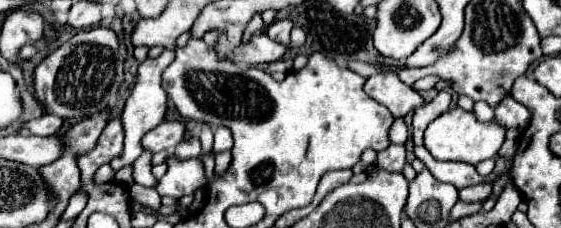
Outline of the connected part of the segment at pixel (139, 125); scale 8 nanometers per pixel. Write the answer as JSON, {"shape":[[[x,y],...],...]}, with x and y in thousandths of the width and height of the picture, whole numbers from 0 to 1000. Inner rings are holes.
{"shape":[[[294,215],[292,228],[278,263],[257,263],[246,298],[246,351],[235,386],[235,412],[228,421],[225,439],[225,465],[221,465],[221,491],[217,491],[217,553],[221,553],[221,658],[214,684],[207,684],[196,728],[203,754],[210,754],[214,737],[221,728],[232,728],[250,675],[253,675],[253,649],[250,649],[250,614],[260,579],[267,579],[275,553],[282,553],[289,526],[292,526],[292,500],[296,500],[296,447],[299,447],[299,421],[292,412],[285,360],[289,360],[291,311],[308,272],[312,259],[312,224]]]}

